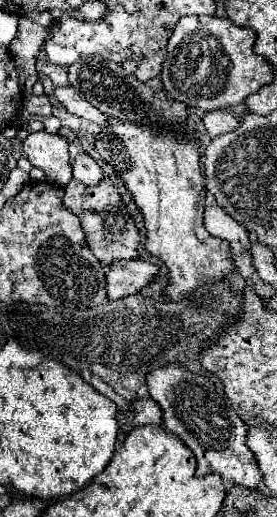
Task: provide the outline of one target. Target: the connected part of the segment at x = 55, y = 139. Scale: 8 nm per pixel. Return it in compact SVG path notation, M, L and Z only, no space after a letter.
M40 130L28 134L22 146L30 164L46 174L46 182L64 188L72 180L72 164L66 138L62 138L60 134L48 134L46 130Z

